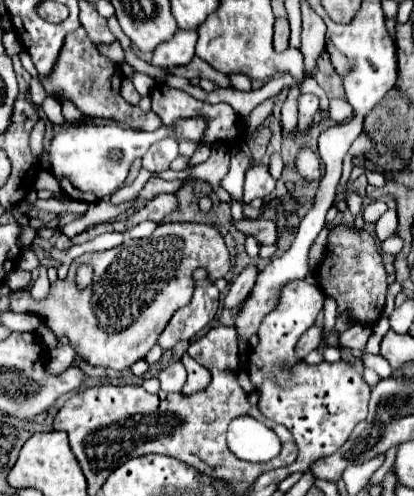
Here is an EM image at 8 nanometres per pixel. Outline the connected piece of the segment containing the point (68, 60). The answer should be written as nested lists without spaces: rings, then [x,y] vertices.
[[[78,27],[76,31],[68,33],[52,73],[48,77],[40,77],[40,83],[48,95],[56,99],[64,97],[72,101],[86,115],[114,119],[118,123],[124,123],[128,127],[142,129],[142,131],[158,129],[162,121],[160,117],[156,117],[156,113],[142,111],[140,107],[132,107],[120,97],[120,81],[122,81],[120,67],[96,51],[92,41],[88,41],[88,35],[84,33],[84,27]]]

